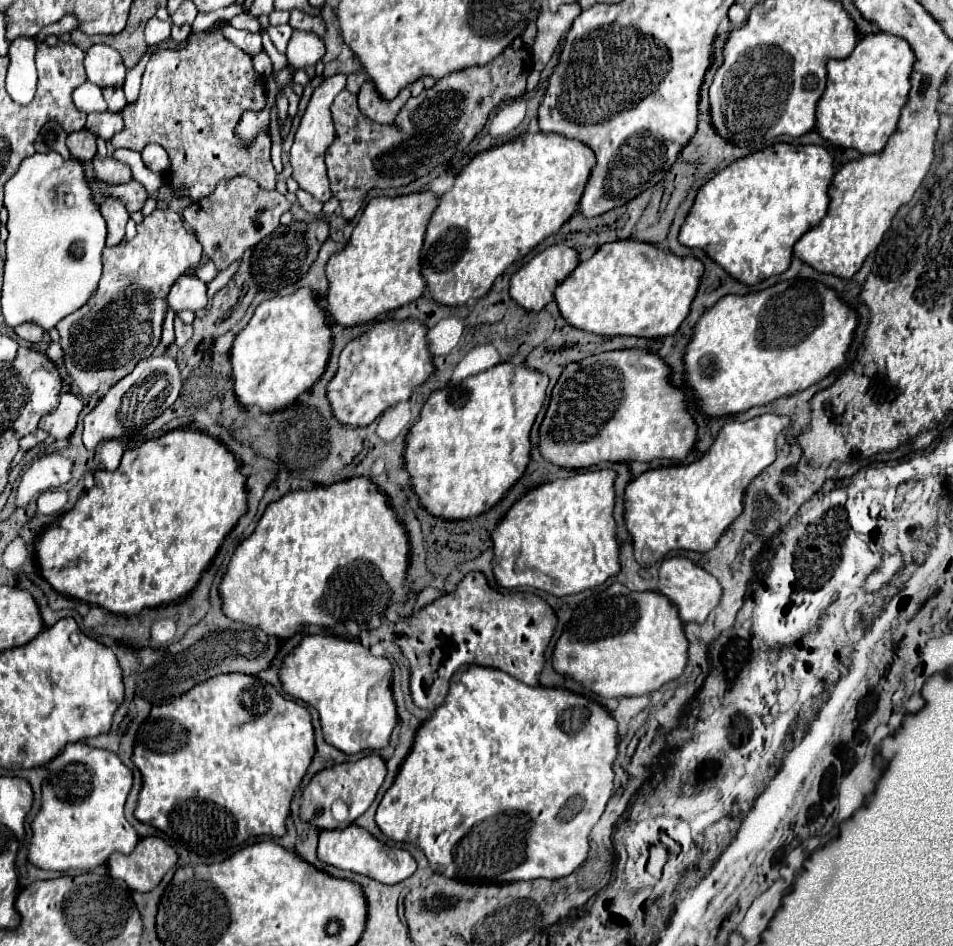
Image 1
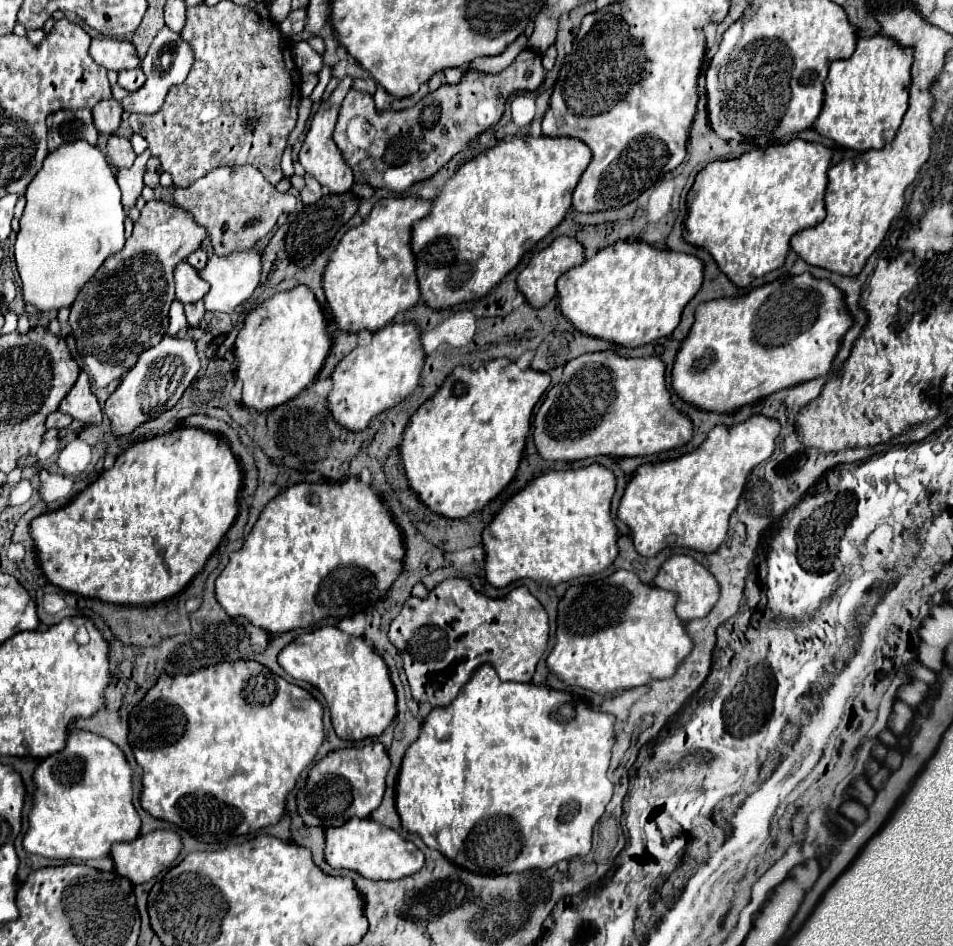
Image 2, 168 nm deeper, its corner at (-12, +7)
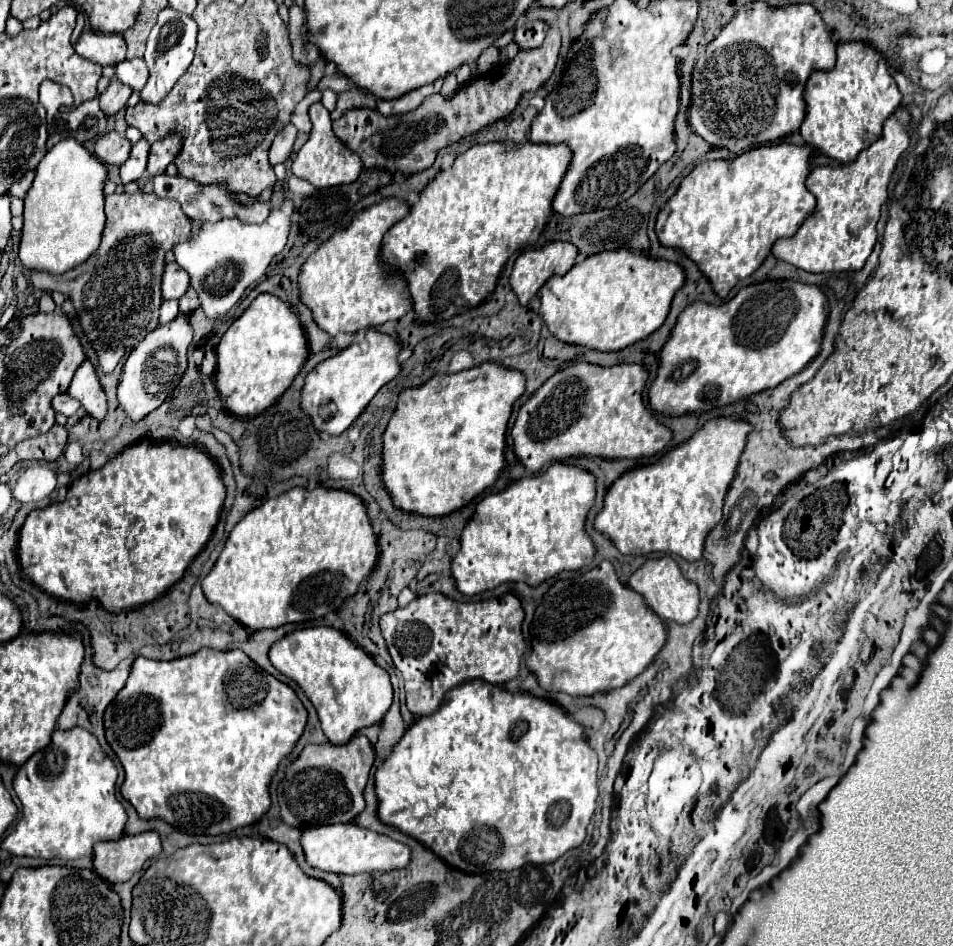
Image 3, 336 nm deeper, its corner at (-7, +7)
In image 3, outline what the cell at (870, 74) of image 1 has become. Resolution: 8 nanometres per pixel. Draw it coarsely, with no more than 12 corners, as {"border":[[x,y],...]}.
{"border":[[841,42],[805,88],[801,136],[853,162],[901,104],[883,54]]}

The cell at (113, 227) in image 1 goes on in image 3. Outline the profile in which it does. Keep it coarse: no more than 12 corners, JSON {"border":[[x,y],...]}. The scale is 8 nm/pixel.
{"border":[[139,140],[121,166],[121,182],[143,176],[149,142]]}

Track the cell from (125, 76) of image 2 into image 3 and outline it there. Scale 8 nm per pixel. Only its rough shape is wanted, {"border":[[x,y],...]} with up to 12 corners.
{"border":[[143,58],[117,64],[115,76],[131,90],[149,78]]}

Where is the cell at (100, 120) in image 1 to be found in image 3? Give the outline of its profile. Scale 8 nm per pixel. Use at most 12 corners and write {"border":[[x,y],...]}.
{"border":[[159,12],[141,102],[159,104],[189,70],[197,24]]}

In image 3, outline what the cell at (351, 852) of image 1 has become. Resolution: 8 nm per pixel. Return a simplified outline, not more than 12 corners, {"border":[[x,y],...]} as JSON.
{"border":[[355,822],[303,830],[311,866],[337,874],[409,866],[411,848]]}

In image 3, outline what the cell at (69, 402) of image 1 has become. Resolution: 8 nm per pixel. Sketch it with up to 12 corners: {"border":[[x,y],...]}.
{"border":[[89,360],[77,368],[69,396],[103,420],[107,398]]}

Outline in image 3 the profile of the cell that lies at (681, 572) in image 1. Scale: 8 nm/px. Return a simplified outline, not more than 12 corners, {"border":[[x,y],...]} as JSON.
{"border":[[669,556],[647,560],[629,586],[661,620],[697,616],[699,588]]}

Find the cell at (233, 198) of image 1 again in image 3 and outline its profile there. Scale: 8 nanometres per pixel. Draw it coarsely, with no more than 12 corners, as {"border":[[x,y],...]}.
{"border":[[159,174],[153,192],[199,224],[259,224],[271,202],[243,204],[227,186]]}

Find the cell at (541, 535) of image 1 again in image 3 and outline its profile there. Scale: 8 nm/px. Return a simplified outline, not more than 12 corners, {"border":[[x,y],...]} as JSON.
{"border":[[555,462],[477,504],[451,568],[473,596],[591,564],[595,476]]}

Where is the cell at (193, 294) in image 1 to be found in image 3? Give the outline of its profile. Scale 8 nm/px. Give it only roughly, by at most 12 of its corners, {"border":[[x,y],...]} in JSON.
{"border":[[175,262],[165,266],[163,300],[179,300],[189,274]]}

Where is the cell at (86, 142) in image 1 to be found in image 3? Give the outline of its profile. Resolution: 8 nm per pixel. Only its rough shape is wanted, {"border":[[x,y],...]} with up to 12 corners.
{"border":[[113,78],[109,88],[99,94],[105,116],[125,108],[129,86]]}

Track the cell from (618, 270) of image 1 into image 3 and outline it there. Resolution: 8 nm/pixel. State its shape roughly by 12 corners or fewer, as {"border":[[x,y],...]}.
{"border":[[585,258],[541,288],[567,344],[615,352],[665,322],[685,270]]}

